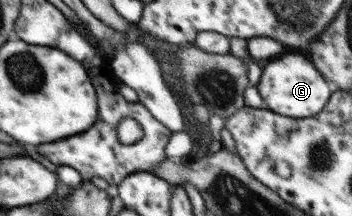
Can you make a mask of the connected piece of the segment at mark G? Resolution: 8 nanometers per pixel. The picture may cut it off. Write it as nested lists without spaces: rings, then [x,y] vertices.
[[[287,52],[287,56],[269,62],[263,68],[256,88],[266,104],[266,109],[293,119],[317,117],[329,102],[334,89],[314,66],[308,54],[303,52]]]

